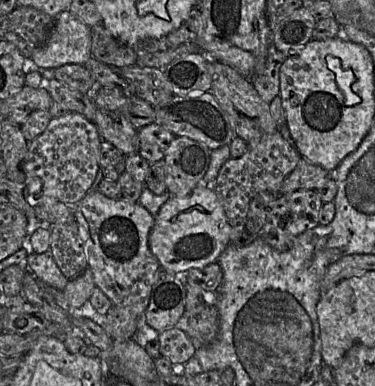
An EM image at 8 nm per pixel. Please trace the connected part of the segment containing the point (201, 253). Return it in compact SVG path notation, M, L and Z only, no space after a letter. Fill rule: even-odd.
M202 184L191 193L171 196L161 207L148 244L162 269L174 275L184 275L190 269L202 269L217 261L230 244L231 227L213 185Z

